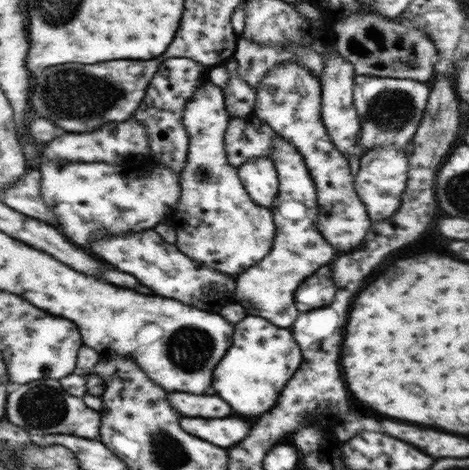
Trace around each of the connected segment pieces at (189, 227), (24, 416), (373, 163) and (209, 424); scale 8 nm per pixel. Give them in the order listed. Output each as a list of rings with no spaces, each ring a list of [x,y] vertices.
[[[204,80],[184,108],[182,125],[189,134],[189,148],[185,167],[179,174],[180,200],[176,206],[178,218],[176,216],[173,218],[173,222],[180,222],[180,226],[176,224],[172,226],[178,234],[176,246],[180,252],[230,278],[238,278],[238,274],[242,274],[246,268],[260,262],[272,248],[274,222],[271,210],[256,204],[250,198],[238,177],[237,167],[228,163],[226,149],[224,149],[224,136],[231,118],[224,106],[226,103],[224,103],[223,91],[218,86],[214,86],[214,82]]]
[[[42,378],[22,384],[20,388],[13,386],[6,400],[6,419],[30,432],[30,434],[74,435],[86,439],[98,439],[101,422],[101,412],[92,410],[82,402],[82,397],[68,394],[59,380]]]
[[[394,145],[374,147],[361,156],[359,164],[359,172],[353,177],[354,189],[356,189],[358,197],[362,199],[362,203],[368,206],[366,210],[368,210],[371,220],[374,220],[374,222],[386,220],[388,216],[392,216],[396,212],[396,206],[400,206],[400,196],[406,188],[406,180],[409,177],[409,154],[404,150],[396,149]]]
[[[180,418],[180,426],[188,434],[222,448],[234,446],[250,434],[250,426],[240,418]]]

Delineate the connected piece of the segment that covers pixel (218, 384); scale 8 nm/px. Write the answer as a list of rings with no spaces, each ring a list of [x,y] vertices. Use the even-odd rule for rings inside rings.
[[[246,316],[236,324],[234,342],[220,366],[214,370],[214,390],[242,416],[262,416],[270,412],[286,382],[297,372],[302,364],[302,350],[298,348],[292,331],[276,328],[260,316]]]

